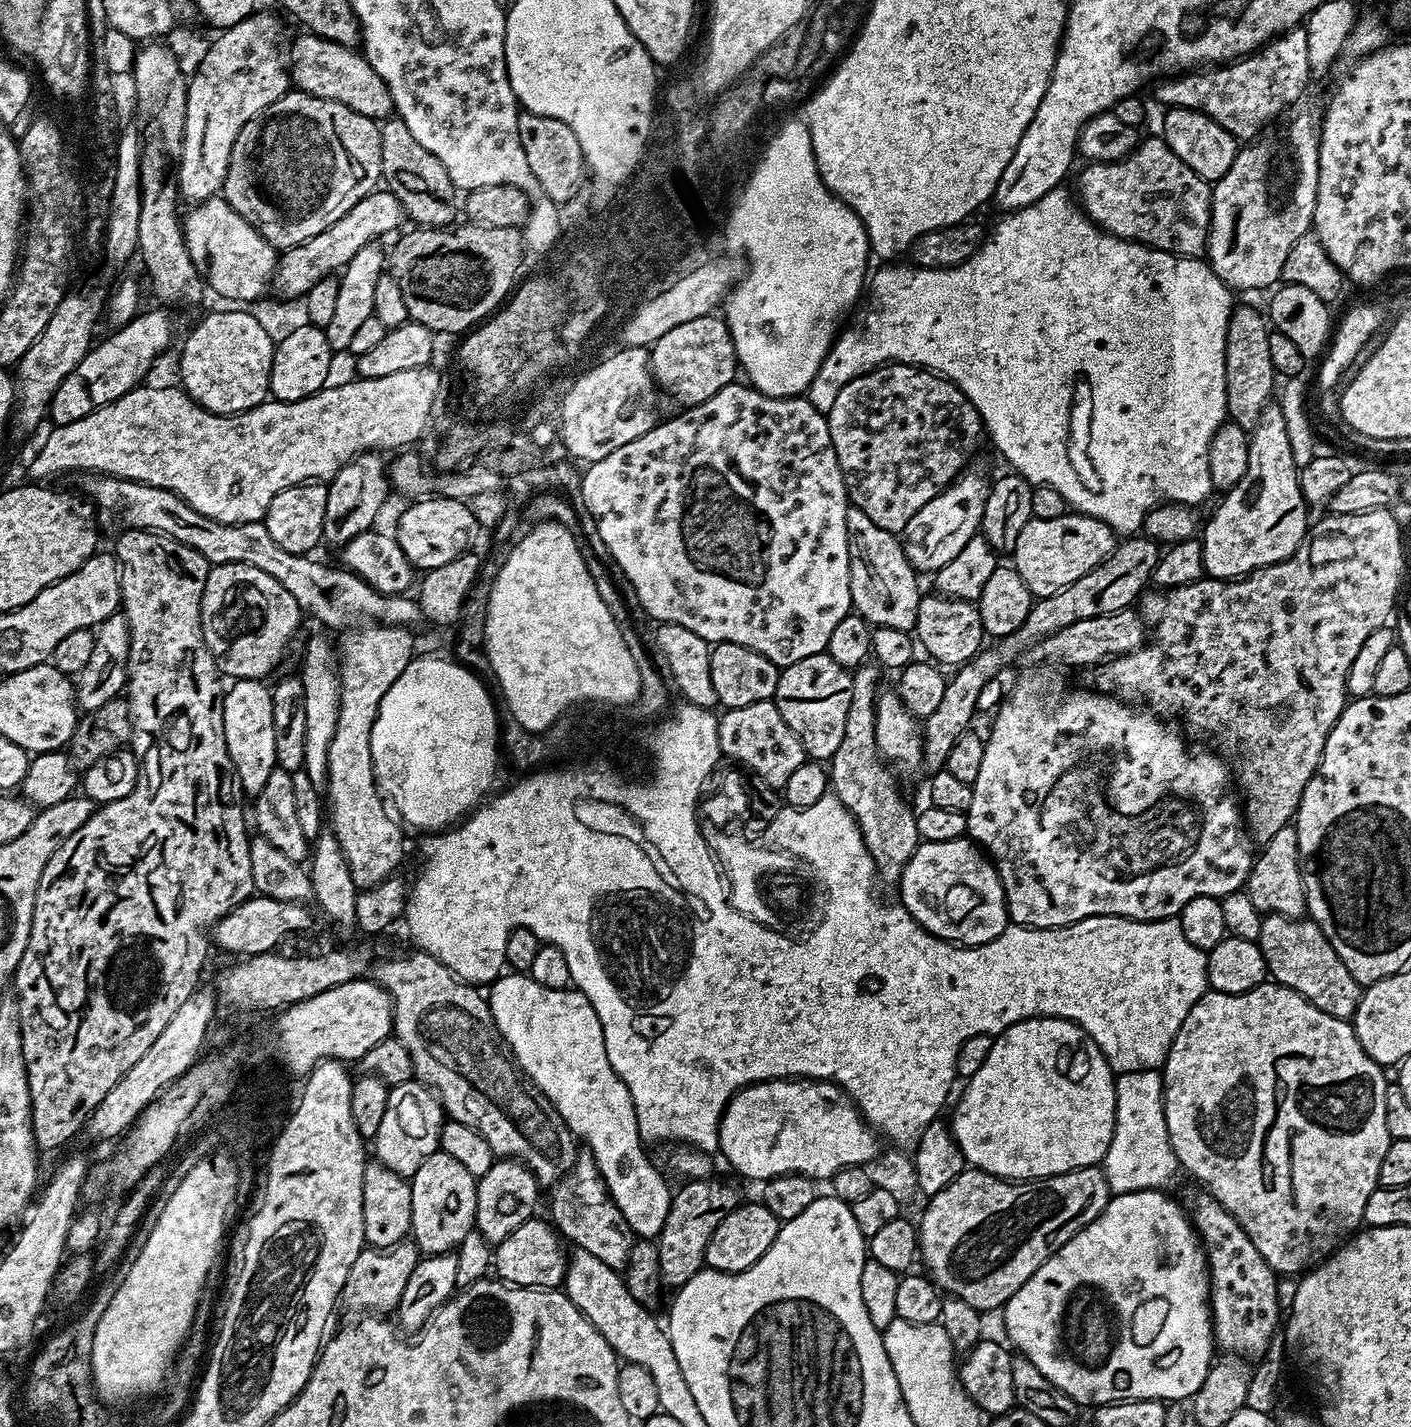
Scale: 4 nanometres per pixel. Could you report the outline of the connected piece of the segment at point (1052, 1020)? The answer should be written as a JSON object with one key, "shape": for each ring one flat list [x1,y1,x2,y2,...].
{"shape":[[1031,1016,1025,1020,1014,1022,999,1036,995,1037,993,1046,986,1056,981,1069,973,1077,966,1080,963,1085,964,1093,952,1112,950,1127,956,1145,962,1150,965,1161,973,1168,980,1168,983,1172,989,1172,995,1176,1001,1176,1003,1180,1044,1180,1047,1176,1060,1176,1075,1168,1090,1168,1099,1165,1103,1161,1107,1148,1110,1146,1111,1136,1115,1130,1115,1108,1116,1108,1116,1079,1113,1070,1106,1062,1102,1050,1074,1022,1063,1020,1057,1016]]}

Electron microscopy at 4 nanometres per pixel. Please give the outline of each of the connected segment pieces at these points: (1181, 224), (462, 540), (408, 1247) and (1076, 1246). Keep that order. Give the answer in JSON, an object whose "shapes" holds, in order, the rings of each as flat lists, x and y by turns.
{"shapes":[[[1159,135,1141,139,1136,145,1136,149,1128,156,1123,156,1120,160,1115,160,1109,164,1093,164,1087,165,1088,169,1081,174,1076,180,1076,192,1079,203,1082,205,1082,211,1097,228,1103,228,1112,236,1117,236,1123,240,1135,240,1137,244,1146,244,1150,248,1157,248,1163,252,1172,252,1175,256,1199,257,1208,246,1208,224,1212,220,1212,188,1209,181,1203,180,1198,174,1194,174,1194,170,1190,170,1190,166,1186,166,1186,162,1182,162,1182,158,1178,158,1178,154,1174,154,1174,150,1170,150,1170,146]],[[435,494,417,499,396,520,394,537,402,553,416,570,446,566,473,547,472,539,478,533,478,525,471,507,465,501,451,500]],[[411,1239,402,1240,389,1248,365,1246,354,1258,350,1274,346,1274,346,1286,340,1292,340,1300,352,1314,392,1314,400,1304,402,1290,414,1274,414,1266,422,1258,422,1253]],[[1151,1190,1143,1192,1122,1193,1113,1195,1108,1205,1062,1250,1058,1250,1014,1294,1008,1299,1002,1309,1004,1315,1004,1332,1008,1335,1007,1343,1019,1355,1025,1356,1038,1366,1038,1374,1050,1378,1062,1394,1074,1398,1081,1406,1099,1406,1101,1404,1114,1404,1117,1400,1162,1400,1165,1402,1184,1402,1195,1396,1197,1390,1206,1382,1208,1369,1214,1363,1214,1341,1212,1339,1212,1313,1208,1302,1210,1281,1208,1278,1208,1261,1203,1247,1198,1246,1198,1233,1190,1219,1189,1213,1180,1209,1176,1200,1171,1200,1164,1190]]]}

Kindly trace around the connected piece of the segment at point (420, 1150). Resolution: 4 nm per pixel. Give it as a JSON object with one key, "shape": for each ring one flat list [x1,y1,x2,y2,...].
{"shape":[[413,1078,401,1084,391,1085,386,1098,386,1110,383,1111,382,1122,378,1125,374,1145,376,1145,375,1159,384,1164,396,1175,405,1178,412,1177,438,1150,440,1131,444,1129,446,1113,436,1093]]}

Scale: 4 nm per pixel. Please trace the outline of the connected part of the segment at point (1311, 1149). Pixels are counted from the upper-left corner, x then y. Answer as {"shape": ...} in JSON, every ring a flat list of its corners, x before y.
{"shape":[[1265,982,1254,986,1250,990,1246,990,1242,994,1226,994,1225,992,1213,992,1211,990,1204,993,1204,997,1194,1005,1190,1010,1190,1014,1186,1014,1186,1022,1182,1022,1182,1026,1178,1030,1178,1034,1174,1038,1174,1042,1168,1051,1168,1057,1162,1069,1163,1075,1163,1100,1166,1118,1166,1126,1169,1128,1169,1138,1173,1146,1173,1152,1177,1156,1179,1167,1196,1180,1201,1180,1205,1184,1207,1195,1213,1196,1227,1212,1236,1219,1242,1226,1242,1230,1246,1230,1246,1234,1250,1238,1250,1242,1254,1242,1254,1246,1258,1246,1258,1254,1262,1254,1262,1258,1266,1258,1266,1262,1278,1274,1303,1274,1322,1260,1327,1260,1341,1243,1353,1235,1361,1227,1366,1202,1370,1198,1378,1184,1378,1171,1382,1166,1383,1155,1389,1149,1389,1130,1386,1127,1386,1090,1389,1081,1384,1080,1385,1069,1381,1065,1374,1062,1374,1058,1370,1058,1370,1054,1366,1054,1366,1050,1362,1050,1362,1046,1356,1037,1356,1031,1353,1030,1351,1023,1347,1020,1339,1020,1330,1014,1326,1014,1322,1010,1318,1010,1318,1006,1314,1006,1306,998,1302,998,1302,994,1298,994,1294,990,1290,990,1286,986,1275,982]]}

